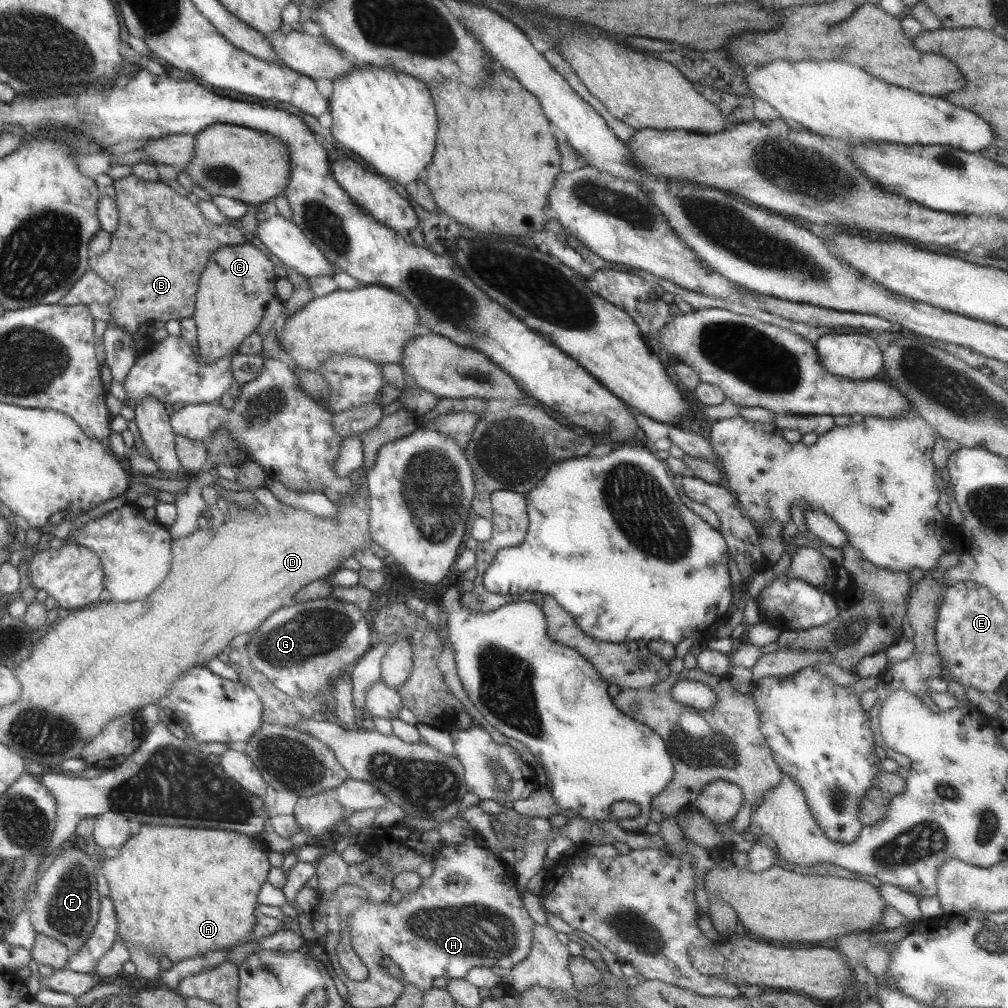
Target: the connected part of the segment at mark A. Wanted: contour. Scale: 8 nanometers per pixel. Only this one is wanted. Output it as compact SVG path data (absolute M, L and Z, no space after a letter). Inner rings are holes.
M140 823L139 831L136 834L129 835L125 844L119 849L119 856L98 858L98 871L105 877L107 887L109 887L108 898L111 900L114 912L117 917L116 934L118 939L122 940L125 947L129 951L129 960L135 966L135 976L146 978L147 980L155 980L160 977L161 968L159 966L158 957L166 955L171 964L185 959L187 957L195 957L201 953L219 950L222 947L236 944L244 940L255 925L255 908L258 906L257 898L259 889L266 882L268 876L269 861L267 862L267 852L261 848L261 844L257 844L253 840L253 836L247 836L239 832L221 829L210 829L201 827L185 827L185 826L157 826L153 824Z

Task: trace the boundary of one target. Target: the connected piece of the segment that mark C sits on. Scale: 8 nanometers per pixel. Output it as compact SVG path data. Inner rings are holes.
M251 243L221 245L209 255L197 285L195 308L190 316L196 326L201 363L208 365L231 353L248 334L255 331L267 302L276 297L278 276L274 274L273 266L269 257Z

